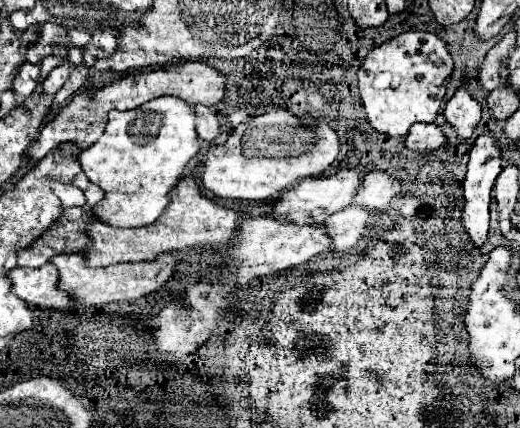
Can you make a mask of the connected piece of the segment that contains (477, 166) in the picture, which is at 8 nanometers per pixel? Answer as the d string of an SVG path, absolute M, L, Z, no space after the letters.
M490 133L480 135L474 141L474 147L470 151L470 161L468 161L468 171L464 177L464 209L462 209L462 225L466 235L470 237L474 247L482 247L486 237L488 237L488 205L490 205L490 191L494 185L494 179L502 171L502 161L500 161L500 149L498 143Z

